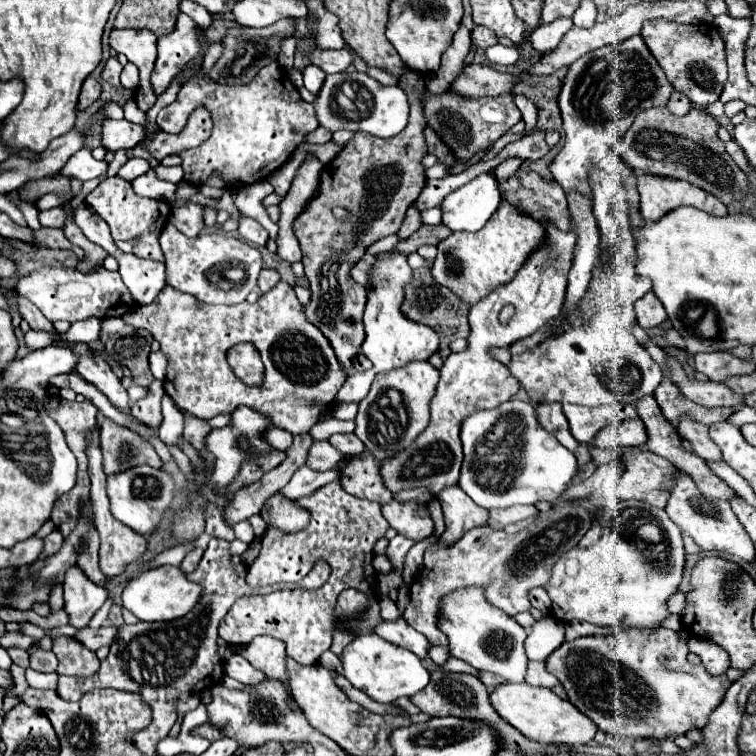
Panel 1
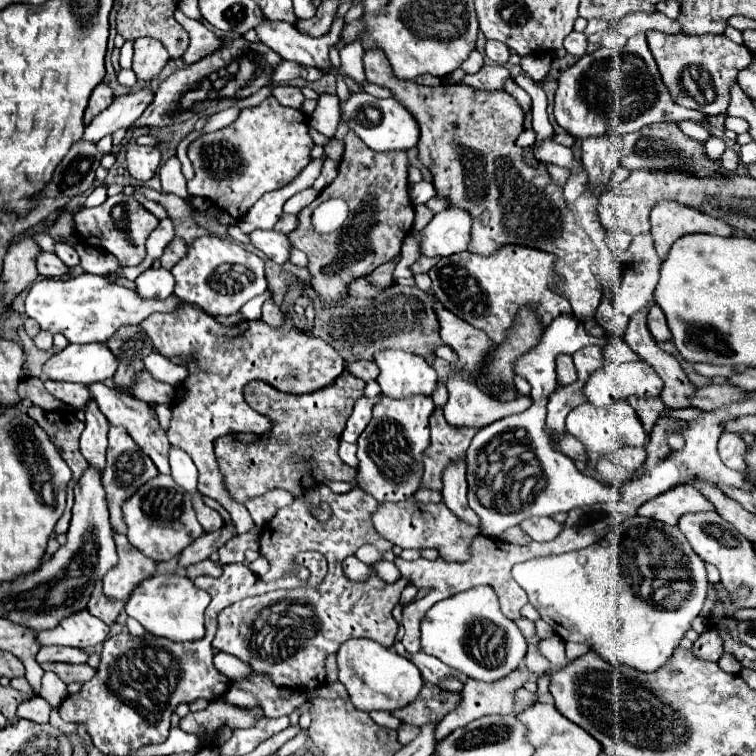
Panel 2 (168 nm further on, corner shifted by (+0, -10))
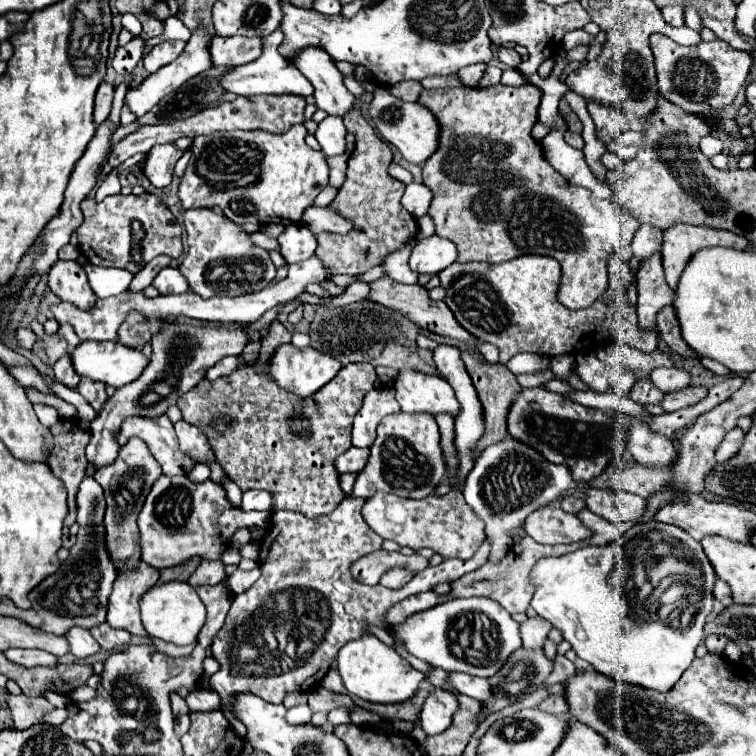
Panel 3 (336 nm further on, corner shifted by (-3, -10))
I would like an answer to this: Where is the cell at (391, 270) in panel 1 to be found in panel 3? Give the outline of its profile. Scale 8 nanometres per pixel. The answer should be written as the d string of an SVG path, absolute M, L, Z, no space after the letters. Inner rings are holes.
M399 371L395 377L397 401L405 413L447 413L457 417L461 405L453 387L437 375L425 375L417 371Z

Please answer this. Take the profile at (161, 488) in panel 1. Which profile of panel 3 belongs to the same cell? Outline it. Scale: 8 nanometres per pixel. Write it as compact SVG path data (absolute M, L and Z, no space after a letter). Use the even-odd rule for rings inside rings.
M161 475L147 495L139 515L143 561L155 569L165 569L181 565L193 557L221 559L239 527L267 525L270 518L269 511L245 513L231 507L225 499L225 489L211 479L193 483L189 477Z

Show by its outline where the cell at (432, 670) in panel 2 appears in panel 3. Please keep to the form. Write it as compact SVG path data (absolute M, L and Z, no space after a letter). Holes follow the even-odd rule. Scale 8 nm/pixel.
M449 673L449 681L459 693L473 697L479 703L489 701L491 695L493 695L489 681L483 679L483 677L473 677L473 675L467 675L467 673Z

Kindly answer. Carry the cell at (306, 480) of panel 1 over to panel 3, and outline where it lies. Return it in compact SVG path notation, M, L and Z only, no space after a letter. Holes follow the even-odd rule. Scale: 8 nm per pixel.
M245 491L243 493L243 511L271 511L271 493L267 491Z

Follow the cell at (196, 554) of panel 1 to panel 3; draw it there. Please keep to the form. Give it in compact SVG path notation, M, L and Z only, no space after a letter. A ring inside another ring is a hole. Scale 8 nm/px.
M201 561L197 571L189 577L189 585L217 585L225 579L225 565L223 561Z

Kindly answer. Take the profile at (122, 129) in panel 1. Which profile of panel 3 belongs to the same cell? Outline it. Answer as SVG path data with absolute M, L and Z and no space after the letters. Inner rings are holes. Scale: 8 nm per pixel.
M173 143L153 147L145 161L145 169L143 169L145 177L159 189L167 187L173 179L173 167L181 155L183 151Z

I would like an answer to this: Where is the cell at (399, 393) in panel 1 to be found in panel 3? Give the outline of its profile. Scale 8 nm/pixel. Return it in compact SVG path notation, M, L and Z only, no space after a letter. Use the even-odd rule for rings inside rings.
M389 415L377 427L377 439L371 447L371 457L353 485L351 497L367 499L375 491L393 493L409 499L423 499L435 491L445 475L445 461L441 453L441 433L435 419L429 415Z

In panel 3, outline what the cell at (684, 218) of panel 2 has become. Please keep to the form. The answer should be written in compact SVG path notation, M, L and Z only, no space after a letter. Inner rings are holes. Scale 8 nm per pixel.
M677 223L677 227L663 233L663 267L669 287L673 291L677 289L681 271L697 251L705 247L731 247L743 251L747 245L749 241L745 237L733 235L731 231Z

